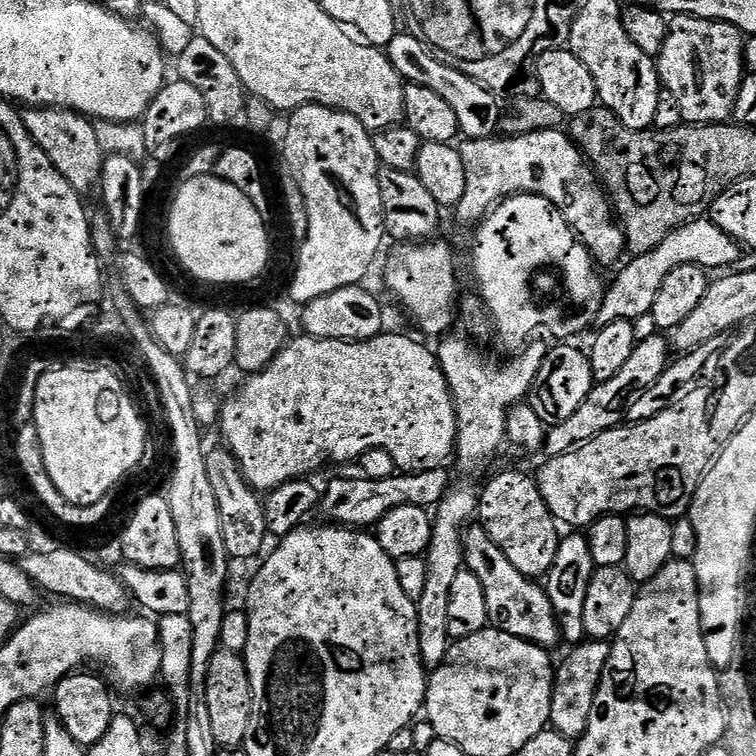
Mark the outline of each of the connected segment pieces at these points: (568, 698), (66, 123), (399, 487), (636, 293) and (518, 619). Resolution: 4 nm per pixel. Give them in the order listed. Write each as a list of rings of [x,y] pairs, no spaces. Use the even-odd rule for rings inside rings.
[[[589,639],[587,642],[575,645],[564,661],[559,661],[554,672],[552,685],[552,705],[548,719],[551,731],[562,734],[573,742],[584,735],[590,722],[590,710],[594,706],[594,698],[598,694],[598,686],[602,674],[606,670],[606,662],[610,658],[611,643]]]
[[[29,107],[23,113],[24,125],[34,138],[34,142],[50,158],[54,170],[74,186],[80,197],[88,198],[101,187],[102,174],[106,154],[102,146],[98,146],[96,125],[89,117],[81,116],[79,112],[72,112],[69,108],[33,108]]]
[[[447,467],[414,472],[411,474],[397,474],[381,480],[336,480],[322,492],[322,499],[318,505],[319,511],[324,511],[325,521],[336,526],[347,526],[357,530],[368,530],[379,524],[380,520],[390,510],[398,506],[418,506],[419,508],[435,509],[440,499],[450,491]]]
[[[711,219],[691,220],[670,233],[662,242],[662,246],[629,259],[629,264],[617,274],[616,281],[607,285],[600,307],[599,323],[605,325],[619,320],[634,322],[640,316],[649,315],[654,306],[654,298],[658,298],[658,290],[662,290],[662,282],[666,282],[666,274],[670,274],[670,270],[678,270],[678,266],[687,264],[697,264],[705,270],[728,270],[739,265],[736,263],[740,260],[740,252],[742,253],[741,244],[713,224]]]
[[[472,526],[465,531],[464,566],[467,571],[477,576],[478,582],[482,582],[491,627],[514,638],[537,644],[540,648],[555,650],[556,647],[561,647],[560,623],[554,614],[554,606],[547,591],[541,585],[539,588],[535,579],[522,574],[522,570],[517,570],[511,564],[510,558],[506,558],[506,554],[498,550],[498,546],[484,528]]]

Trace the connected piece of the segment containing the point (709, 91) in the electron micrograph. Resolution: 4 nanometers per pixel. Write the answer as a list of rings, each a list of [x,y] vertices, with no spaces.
[[[676,14],[668,25],[666,42],[655,57],[663,91],[678,98],[684,124],[723,124],[733,119],[740,87],[746,75],[745,33],[721,20]]]

